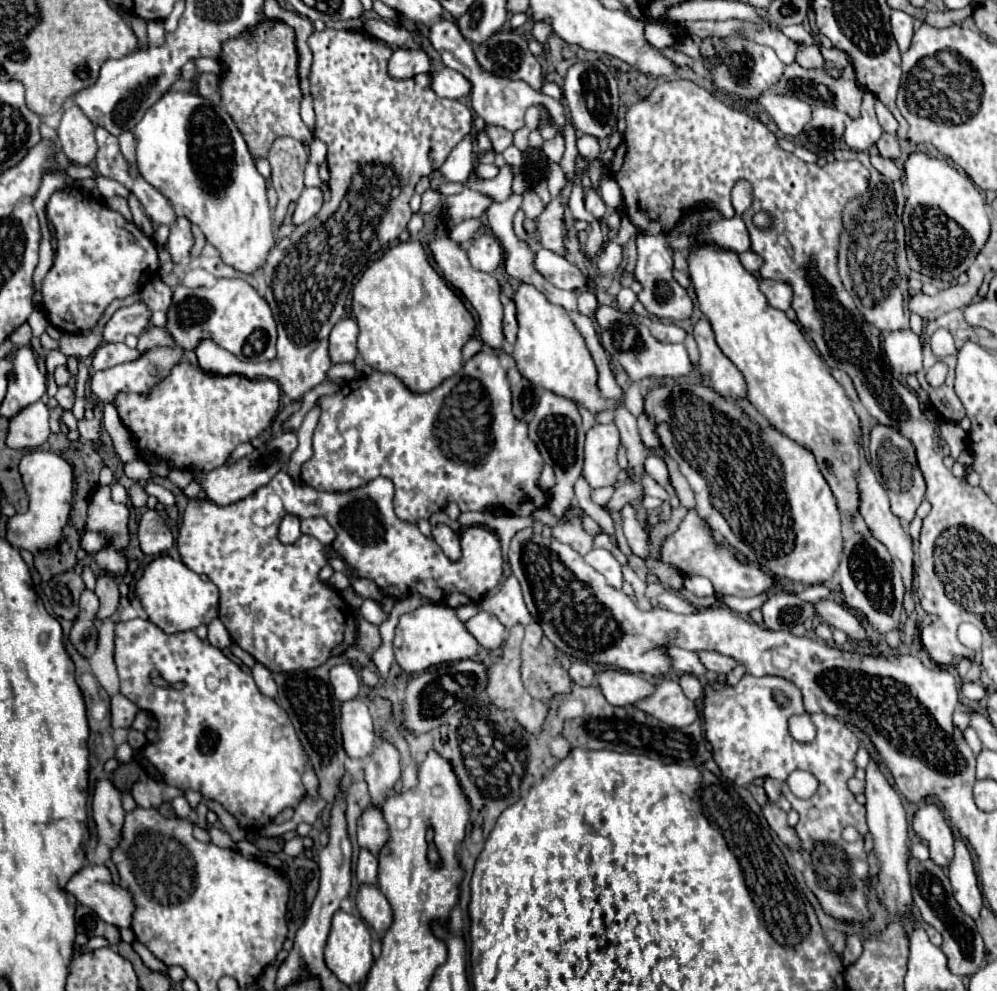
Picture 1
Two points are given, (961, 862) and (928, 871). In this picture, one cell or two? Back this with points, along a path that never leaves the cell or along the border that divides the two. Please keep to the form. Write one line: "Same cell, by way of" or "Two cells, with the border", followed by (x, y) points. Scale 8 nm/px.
Two cells, with the border (947, 868), (948, 877), (952, 886), (953, 896), (955, 897), (955, 900), (961, 905), (963, 912), (965, 914), (968, 914), (968, 917), (976, 919)

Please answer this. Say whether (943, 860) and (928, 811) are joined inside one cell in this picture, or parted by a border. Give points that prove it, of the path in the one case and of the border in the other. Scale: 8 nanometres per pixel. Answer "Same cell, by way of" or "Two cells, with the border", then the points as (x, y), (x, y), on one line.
Same cell, by way of (935, 848)

